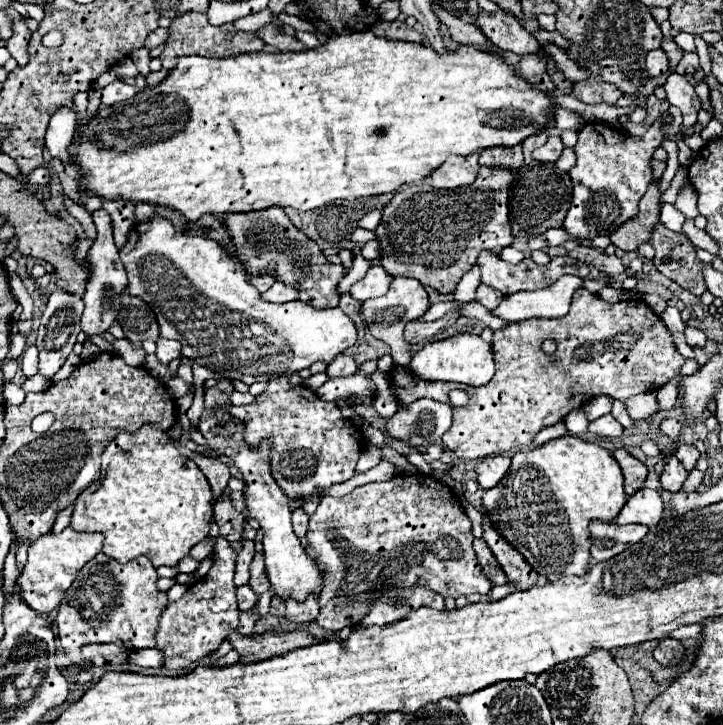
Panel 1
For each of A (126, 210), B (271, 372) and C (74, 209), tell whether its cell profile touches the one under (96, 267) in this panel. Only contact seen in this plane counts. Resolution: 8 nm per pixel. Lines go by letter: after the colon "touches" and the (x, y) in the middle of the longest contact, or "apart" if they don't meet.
A: touches (111, 227)
B: touches (123, 267)
C: touches (95, 226)

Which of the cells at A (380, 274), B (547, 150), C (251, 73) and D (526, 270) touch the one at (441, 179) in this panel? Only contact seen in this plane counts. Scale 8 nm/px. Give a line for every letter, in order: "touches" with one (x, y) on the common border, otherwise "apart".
A: apart
B: apart
C: touches (451, 156)
D: apart

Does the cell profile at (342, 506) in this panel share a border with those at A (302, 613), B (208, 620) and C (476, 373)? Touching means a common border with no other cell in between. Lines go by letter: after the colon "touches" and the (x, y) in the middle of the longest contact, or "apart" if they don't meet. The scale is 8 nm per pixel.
A: touches (318, 606)
B: apart
C: apart

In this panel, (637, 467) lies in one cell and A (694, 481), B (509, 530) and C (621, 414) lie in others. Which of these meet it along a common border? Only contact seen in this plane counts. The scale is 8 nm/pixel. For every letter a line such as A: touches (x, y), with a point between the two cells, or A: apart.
A: apart
B: touches (622, 473)
C: apart

